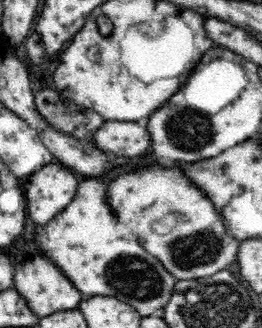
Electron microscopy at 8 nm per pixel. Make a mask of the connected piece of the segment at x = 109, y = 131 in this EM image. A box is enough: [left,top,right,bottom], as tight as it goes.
[93,122,151,157]

